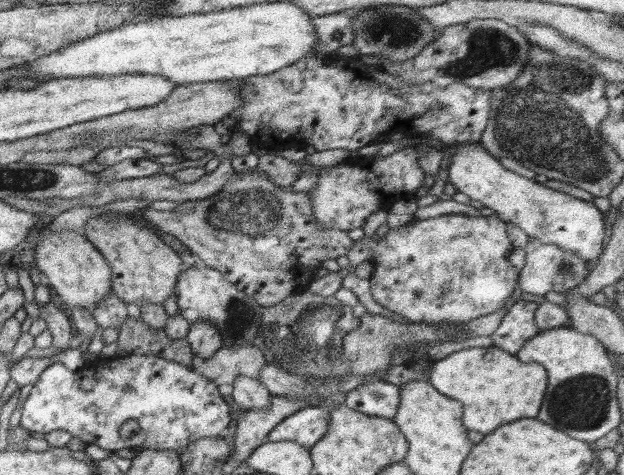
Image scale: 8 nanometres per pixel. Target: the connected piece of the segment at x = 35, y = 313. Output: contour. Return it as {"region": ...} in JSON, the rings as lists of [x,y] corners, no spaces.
{"region":[[[34,301],[26,302],[22,308],[33,320],[40,319],[47,323],[47,330],[53,337],[53,346],[59,348],[59,352],[68,349],[73,336],[72,324],[60,308],[56,308],[52,302],[46,306],[38,306]]]}

